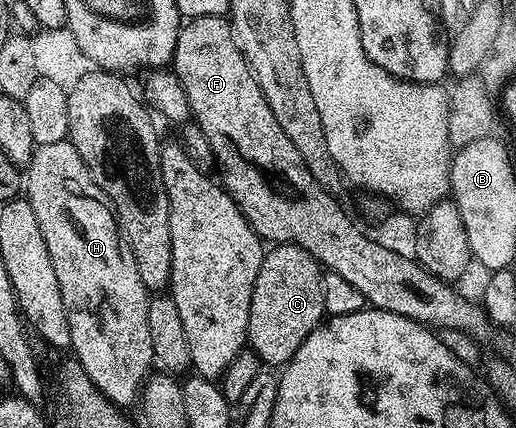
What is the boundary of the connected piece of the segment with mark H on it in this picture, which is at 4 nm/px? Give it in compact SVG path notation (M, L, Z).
M67 138L59 142L47 142L39 144L33 151L33 157L27 169L27 175L23 180L23 192L29 201L31 210L35 210L35 218L39 222L39 230L43 230L43 242L47 242L47 254L51 254L51 266L55 266L55 278L59 278L59 294L63 294L63 306L67 310L67 322L71 326L71 352L72 355L87 370L87 378L95 382L95 386L108 398L112 404L126 406L136 405L145 387L145 381L151 375L149 367L154 366L152 342L147 324L150 289L139 278L139 270L135 266L135 258L129 249L129 243L122 237L121 230L117 226L117 216L113 213L113 204L105 196L103 189L95 182L95 178L87 170L83 158L79 158L79 150Z

